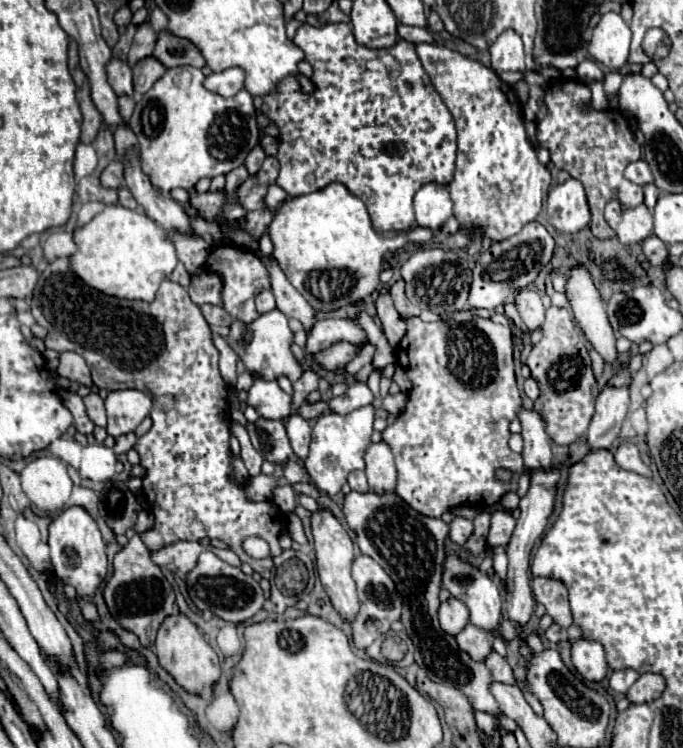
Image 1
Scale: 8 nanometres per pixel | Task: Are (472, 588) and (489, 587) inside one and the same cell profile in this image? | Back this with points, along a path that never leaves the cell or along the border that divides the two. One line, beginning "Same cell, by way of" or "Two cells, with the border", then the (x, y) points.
Same cell, by way of (480, 590)

